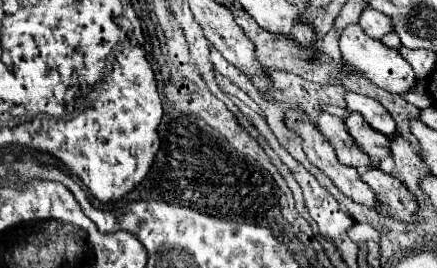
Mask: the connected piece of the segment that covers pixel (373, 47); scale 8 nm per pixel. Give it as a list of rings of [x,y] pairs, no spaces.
[[[349,25],[343,29],[341,37],[341,55],[343,55],[343,65],[347,65],[351,71],[355,71],[357,75],[365,77],[367,81],[371,81],[375,87],[381,87],[389,93],[405,93],[415,85],[415,73],[411,69],[411,65],[395,51],[385,47],[379,39],[371,39],[367,37],[359,25]]]

